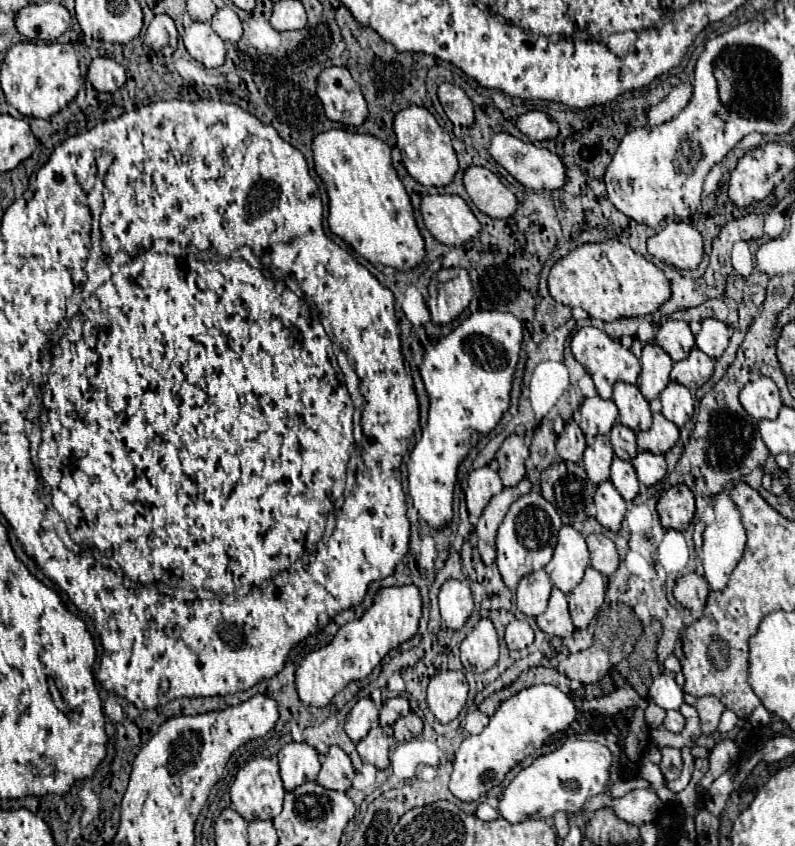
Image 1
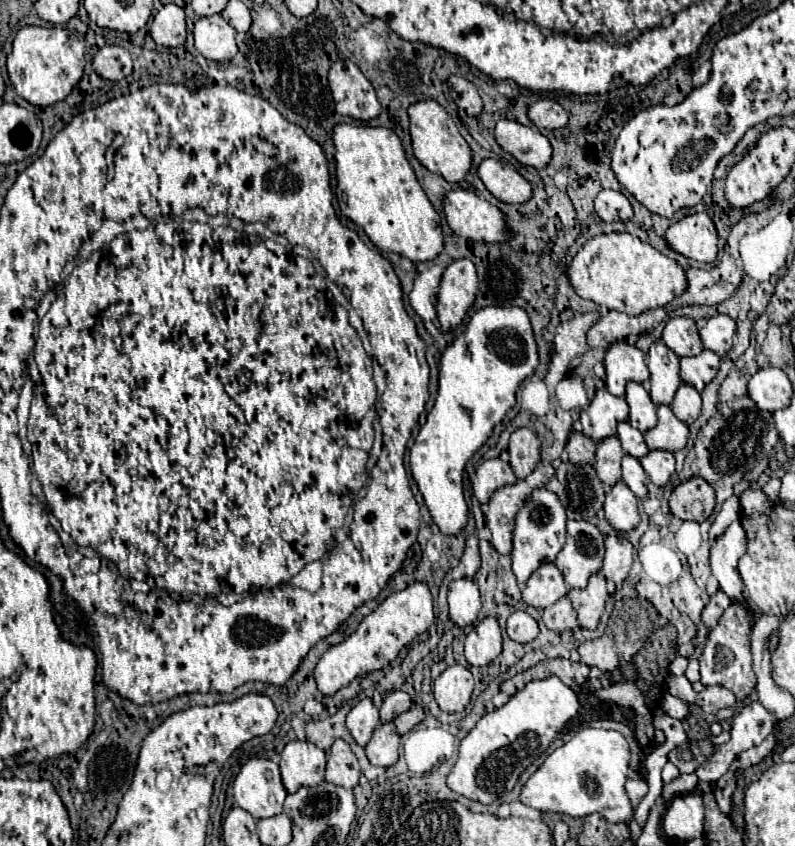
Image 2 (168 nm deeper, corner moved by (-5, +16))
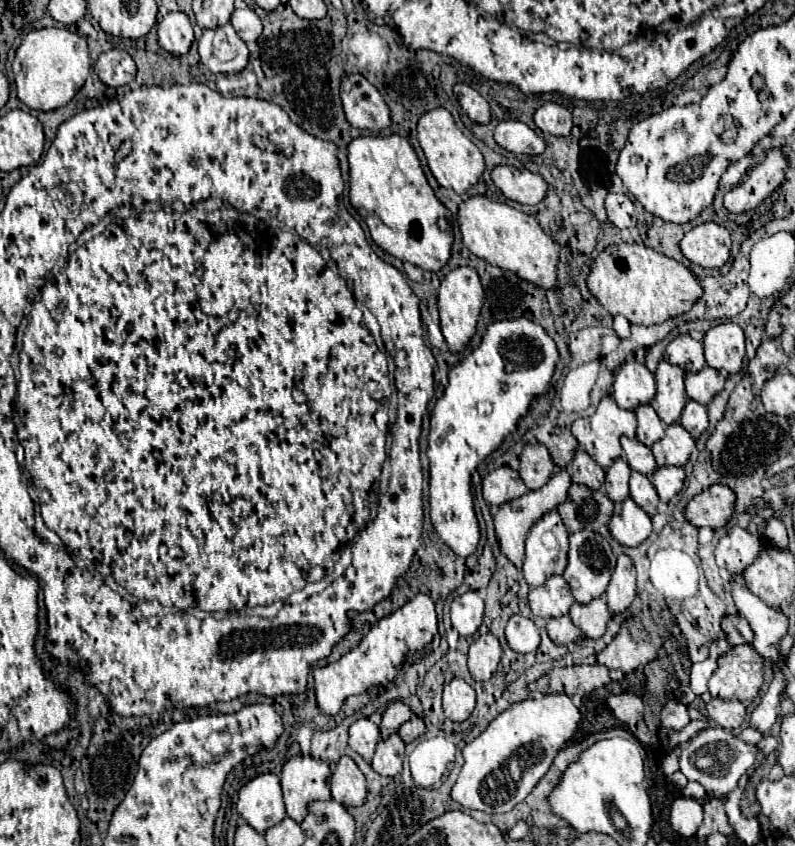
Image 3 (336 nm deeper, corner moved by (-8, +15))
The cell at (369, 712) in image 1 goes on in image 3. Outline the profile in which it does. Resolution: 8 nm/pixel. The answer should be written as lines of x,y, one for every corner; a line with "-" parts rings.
369,717
357,719
349,729
349,745
351,745
351,749
357,751
365,761
371,761
377,739
379,739
379,727

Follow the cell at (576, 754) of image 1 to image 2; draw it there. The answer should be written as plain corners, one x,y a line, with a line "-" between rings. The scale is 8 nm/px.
584,728
544,760
536,774
526,782
520,802
542,812
560,812
574,818
598,812
608,822
630,824
634,808
624,788
628,780
628,766
630,746
620,732

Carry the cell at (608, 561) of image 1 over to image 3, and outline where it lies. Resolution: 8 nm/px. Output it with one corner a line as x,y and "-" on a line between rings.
621,553
617,557
617,567
611,575
605,595
607,595
609,611
613,615
625,611
631,605
631,601
635,599
635,565
629,555

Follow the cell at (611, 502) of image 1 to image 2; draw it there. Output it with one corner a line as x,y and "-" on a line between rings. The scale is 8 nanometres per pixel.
624,482
614,484
606,494
604,516
610,522
610,526
618,532
628,532
638,526
640,522
638,498
630,492
630,488

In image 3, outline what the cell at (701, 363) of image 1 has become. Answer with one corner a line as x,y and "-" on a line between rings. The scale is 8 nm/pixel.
709,365
703,367
699,373
687,373
685,377
687,395
701,405
707,405
723,389
723,383
725,383
725,373

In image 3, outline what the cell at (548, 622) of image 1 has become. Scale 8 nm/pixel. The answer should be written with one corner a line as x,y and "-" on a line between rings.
561,615
561,617
551,617
547,621
547,633
555,643
573,643
581,637
581,631
573,625
569,615

